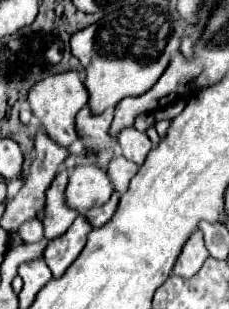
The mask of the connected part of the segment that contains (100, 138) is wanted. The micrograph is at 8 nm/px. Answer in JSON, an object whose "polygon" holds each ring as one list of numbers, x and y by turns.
{"polygon":[[87,106,83,110,79,110,79,114,75,116,75,130,77,130,79,140,83,142,85,150,89,150,95,164,103,166,103,170,111,162,118,147,116,140,108,133,112,120,113,112,111,110,99,114,99,116,93,116,93,114,89,114]]}

